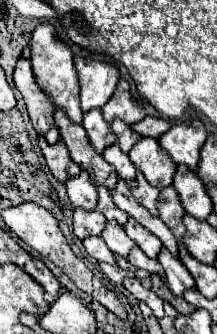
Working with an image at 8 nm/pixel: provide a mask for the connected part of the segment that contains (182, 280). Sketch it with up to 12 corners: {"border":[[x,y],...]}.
{"border":[[168,251],[158,253],[166,283],[174,295],[194,287],[182,261]]}

